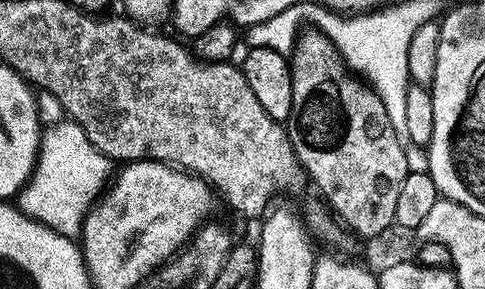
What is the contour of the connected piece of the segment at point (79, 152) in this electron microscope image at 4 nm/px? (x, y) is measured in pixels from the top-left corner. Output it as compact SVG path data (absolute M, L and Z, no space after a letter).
M65 119L40 134L40 149L32 175L18 194L18 208L55 233L73 239L81 236L86 215L105 192L114 173L114 162L82 131L77 121Z

